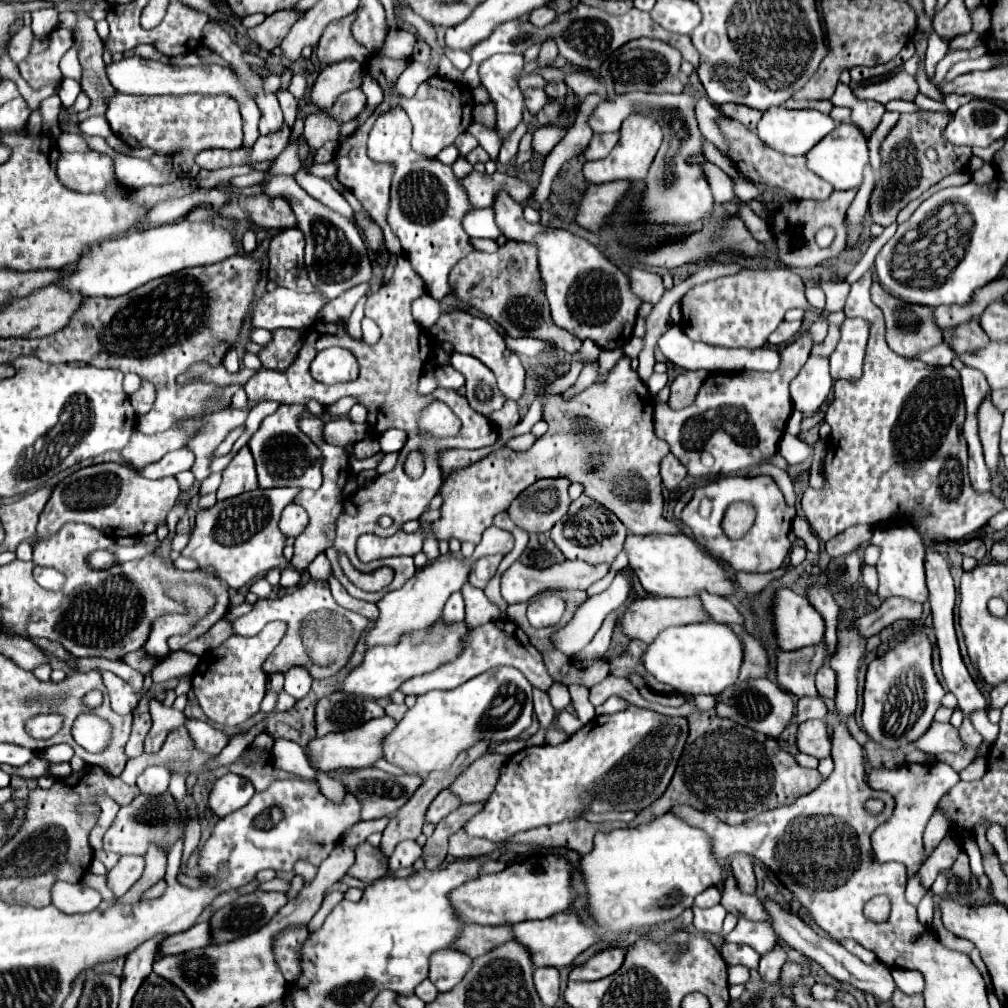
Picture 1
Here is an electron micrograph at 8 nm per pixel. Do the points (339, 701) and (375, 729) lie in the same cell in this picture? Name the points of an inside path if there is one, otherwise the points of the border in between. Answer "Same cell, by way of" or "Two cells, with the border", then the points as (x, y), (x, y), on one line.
Two cells, with the border (316, 737), (323, 738), (332, 732), (345, 732), (352, 730), (352, 728), (359, 728), (362, 724), (385, 715)

